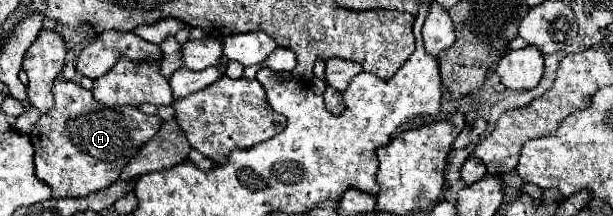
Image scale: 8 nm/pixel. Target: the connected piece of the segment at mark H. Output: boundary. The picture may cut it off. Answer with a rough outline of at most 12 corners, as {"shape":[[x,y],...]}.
{"shape":[[70,80],[32,128],[54,198],[106,190],[162,118]]}

